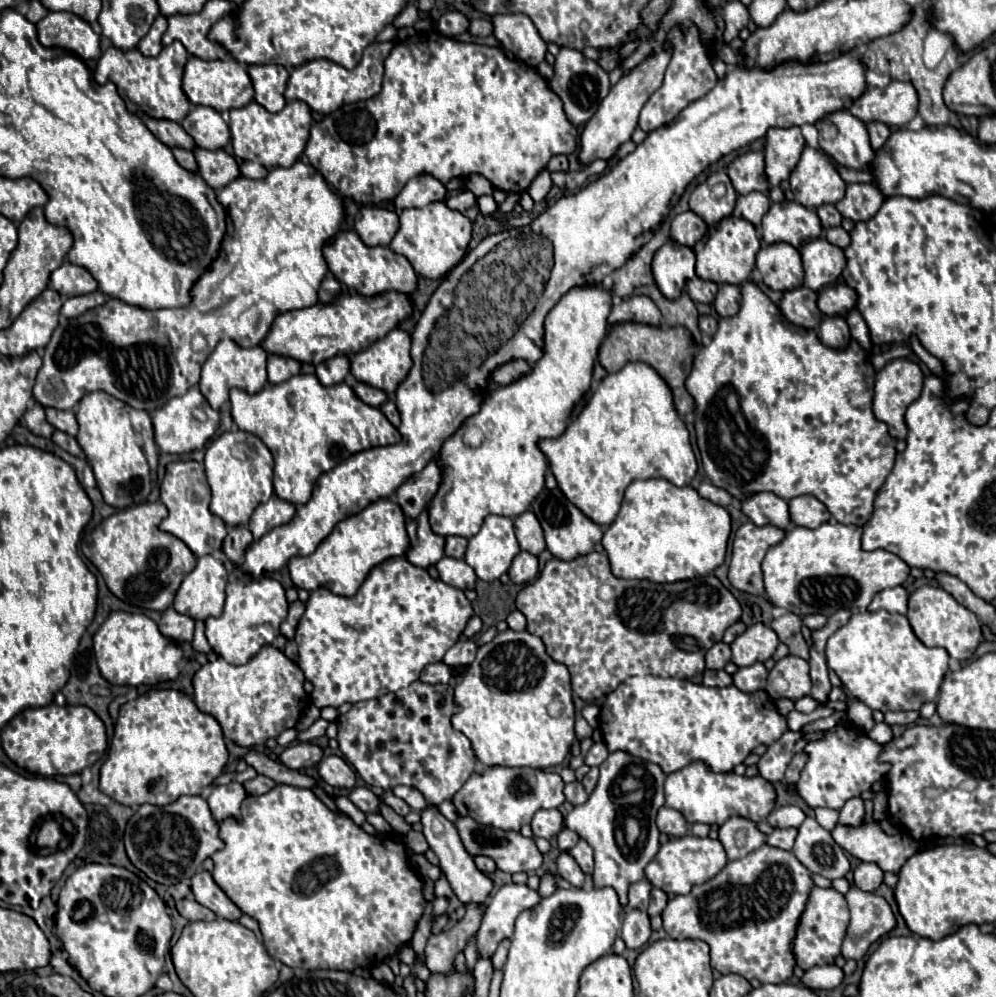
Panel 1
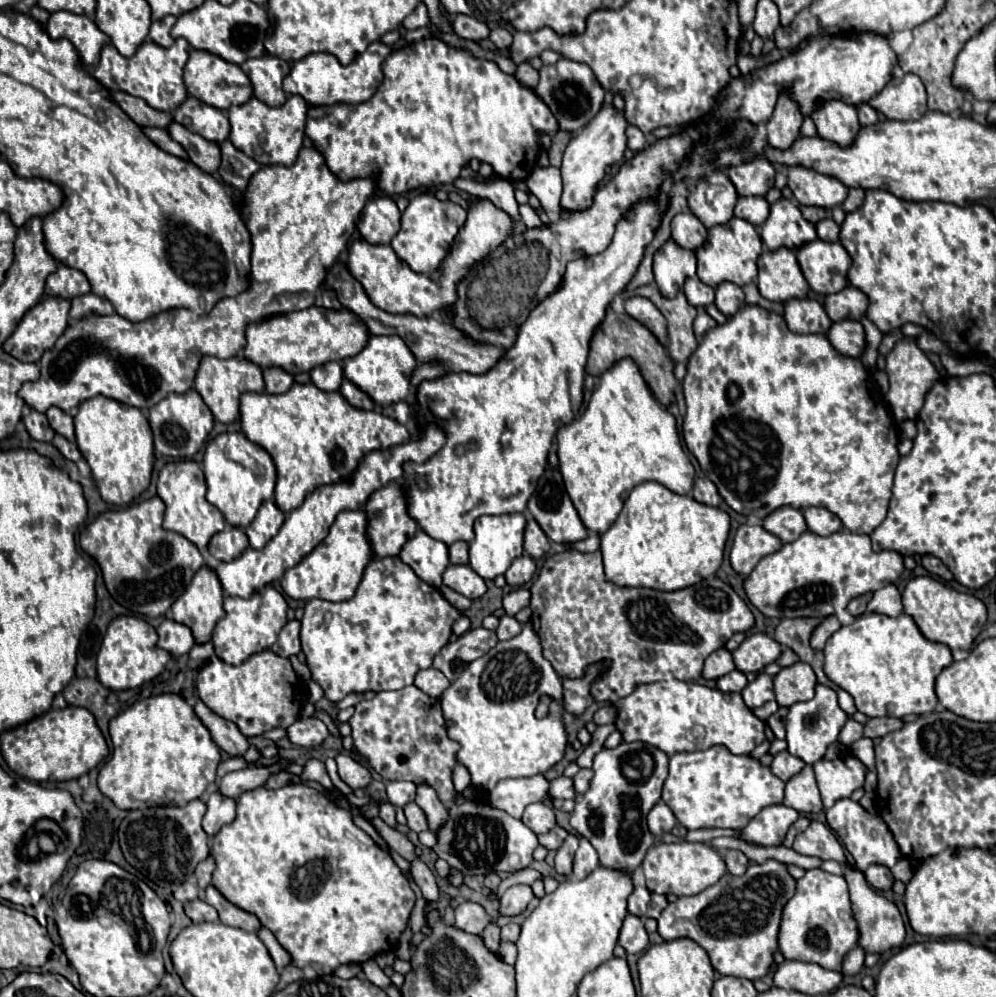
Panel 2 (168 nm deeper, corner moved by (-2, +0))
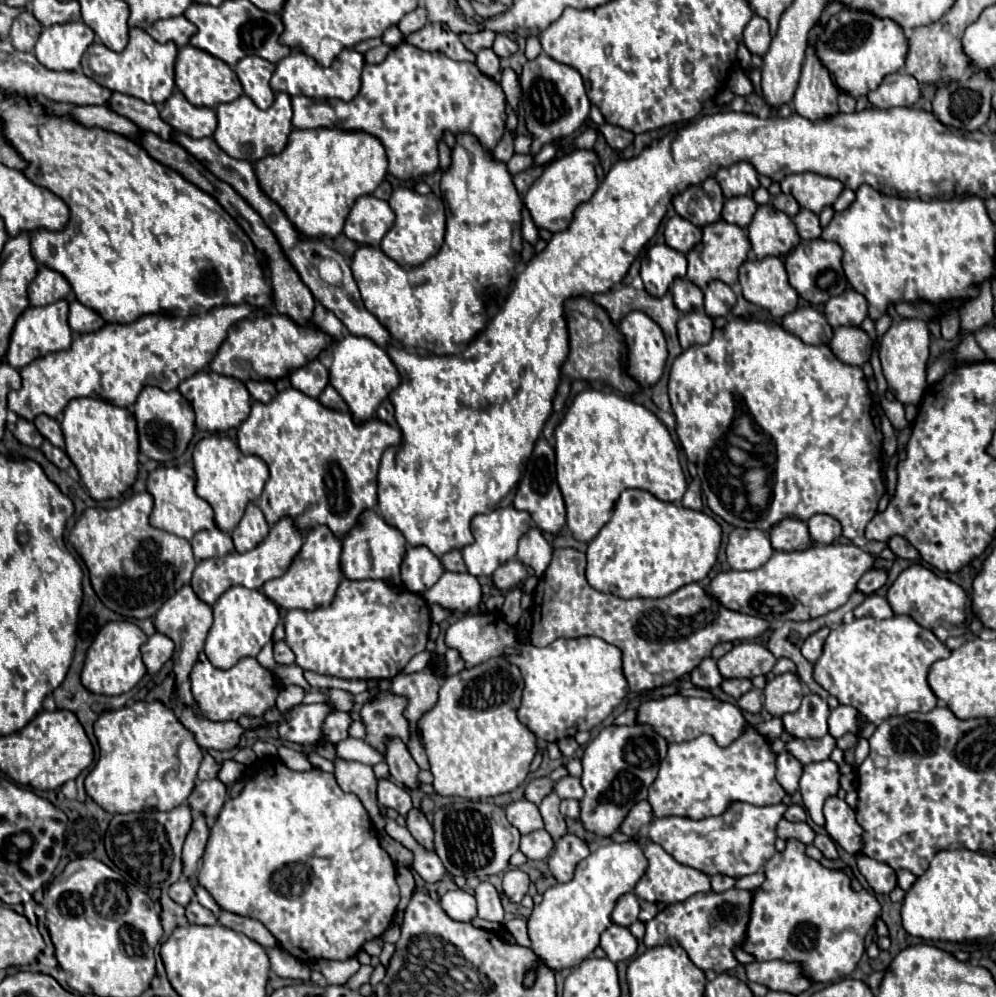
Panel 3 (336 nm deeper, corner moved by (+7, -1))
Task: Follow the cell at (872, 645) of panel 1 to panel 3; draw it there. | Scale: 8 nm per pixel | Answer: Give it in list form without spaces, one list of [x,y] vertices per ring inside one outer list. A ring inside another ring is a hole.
[[[894,615],[884,621],[862,617],[830,631],[824,651],[814,665],[814,679],[842,705],[856,707],[864,721],[878,725],[892,715],[932,711],[938,701],[926,675],[934,661],[948,655],[950,649],[910,615]]]

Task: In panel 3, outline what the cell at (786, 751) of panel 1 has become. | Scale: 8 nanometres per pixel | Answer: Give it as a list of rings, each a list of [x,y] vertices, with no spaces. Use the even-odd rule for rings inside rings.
[[[782,753],[776,759],[776,781],[782,785],[782,789],[792,795],[798,791],[798,781],[802,775],[802,763],[792,753]]]

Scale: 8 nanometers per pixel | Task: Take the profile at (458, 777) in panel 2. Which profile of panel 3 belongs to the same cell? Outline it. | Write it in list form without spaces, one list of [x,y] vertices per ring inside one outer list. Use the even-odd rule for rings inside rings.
[[[418,671],[410,675],[398,675],[392,681],[390,691],[394,695],[406,697],[408,705],[404,709],[404,719],[408,721],[410,727],[410,737],[408,737],[408,749],[418,763],[420,769],[428,769],[428,757],[424,755],[424,749],[420,745],[418,737],[418,721],[424,713],[428,713],[438,699],[438,689],[442,685],[442,679],[430,671]]]

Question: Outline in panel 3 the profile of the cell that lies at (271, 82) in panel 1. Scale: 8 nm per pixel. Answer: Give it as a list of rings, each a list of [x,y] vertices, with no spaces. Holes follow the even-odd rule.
[[[248,55],[236,63],[236,75],[244,87],[244,93],[260,107],[268,109],[274,103],[274,91],[270,89],[274,65],[258,55]]]

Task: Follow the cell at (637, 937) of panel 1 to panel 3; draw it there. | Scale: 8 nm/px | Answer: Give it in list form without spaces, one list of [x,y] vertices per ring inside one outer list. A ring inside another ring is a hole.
[[[612,923],[600,937],[600,947],[612,963],[628,961],[636,953],[636,939],[626,927],[616,927]]]

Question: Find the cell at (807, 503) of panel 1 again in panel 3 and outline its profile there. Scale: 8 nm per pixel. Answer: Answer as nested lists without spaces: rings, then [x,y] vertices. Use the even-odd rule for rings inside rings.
[[[814,515],[812,519],[808,519],[808,529],[818,545],[830,545],[842,535],[842,525],[828,515]]]

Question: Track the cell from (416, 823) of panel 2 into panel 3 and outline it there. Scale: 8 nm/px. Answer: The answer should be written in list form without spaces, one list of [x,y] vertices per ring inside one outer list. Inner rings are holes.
[[[412,809],[408,819],[406,819],[406,825],[408,825],[408,831],[412,833],[412,837],[428,851],[434,851],[434,829],[432,825],[428,823],[428,819],[418,811],[418,809]]]

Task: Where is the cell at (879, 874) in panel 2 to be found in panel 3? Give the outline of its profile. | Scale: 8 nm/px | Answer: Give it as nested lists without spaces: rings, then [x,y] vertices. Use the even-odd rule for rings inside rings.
[[[860,855],[858,869],[866,877],[874,893],[890,893],[896,887],[896,871],[886,863],[876,863],[876,859],[868,859],[866,855]]]

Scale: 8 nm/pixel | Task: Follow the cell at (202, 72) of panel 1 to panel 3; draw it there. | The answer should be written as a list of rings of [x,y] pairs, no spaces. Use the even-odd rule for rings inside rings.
[[[186,45],[182,49],[178,49],[178,57],[176,57],[176,87],[184,93],[184,97],[198,107],[216,107],[220,103],[228,103],[236,97],[242,95],[242,85],[236,77],[236,73],[232,71],[230,65],[226,65],[224,61],[208,55],[206,51]]]

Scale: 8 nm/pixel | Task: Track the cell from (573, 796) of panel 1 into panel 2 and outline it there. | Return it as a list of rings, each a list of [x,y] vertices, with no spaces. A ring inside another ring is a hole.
[[[565,776],[555,778],[551,782],[549,792],[551,792],[553,798],[565,798],[565,800],[575,800],[577,798],[577,792],[573,788],[573,780],[571,778],[565,778]]]

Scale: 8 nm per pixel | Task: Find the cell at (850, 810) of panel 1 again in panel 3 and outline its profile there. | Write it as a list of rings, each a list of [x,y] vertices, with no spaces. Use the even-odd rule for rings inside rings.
[[[828,797],[824,803],[826,831],[848,853],[860,851],[860,827],[856,827],[854,809],[840,797]]]

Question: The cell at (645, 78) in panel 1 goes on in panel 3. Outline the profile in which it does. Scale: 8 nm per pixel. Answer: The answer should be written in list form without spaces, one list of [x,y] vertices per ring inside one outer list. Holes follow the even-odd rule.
[[[574,151],[562,159],[556,159],[550,163],[550,167],[534,181],[534,185],[526,191],[524,195],[524,205],[538,229],[548,229],[552,233],[564,231],[568,223],[572,223],[572,215],[576,207],[584,201],[590,199],[598,187],[598,177],[596,177],[596,167],[598,155],[594,151]]]

